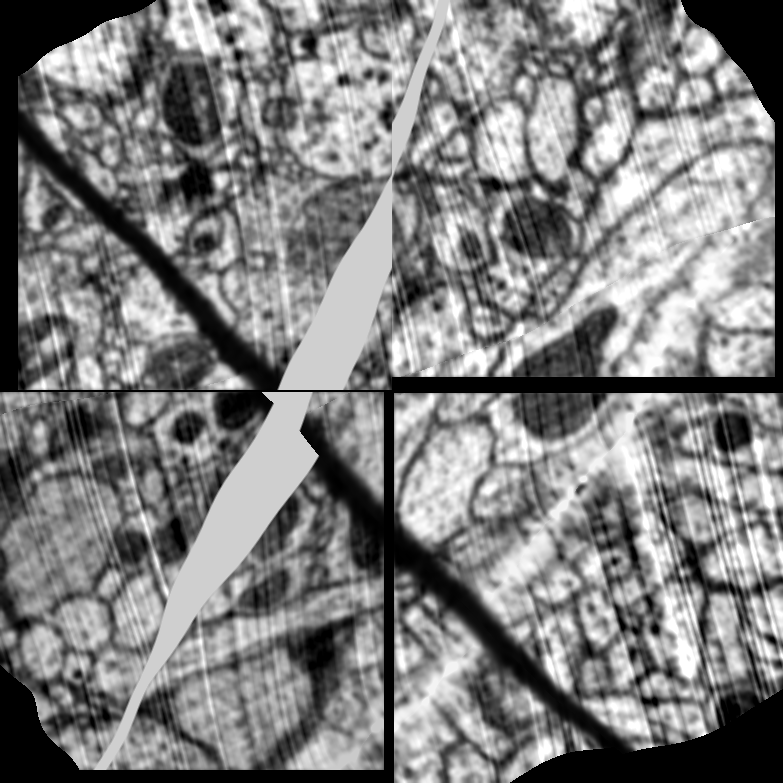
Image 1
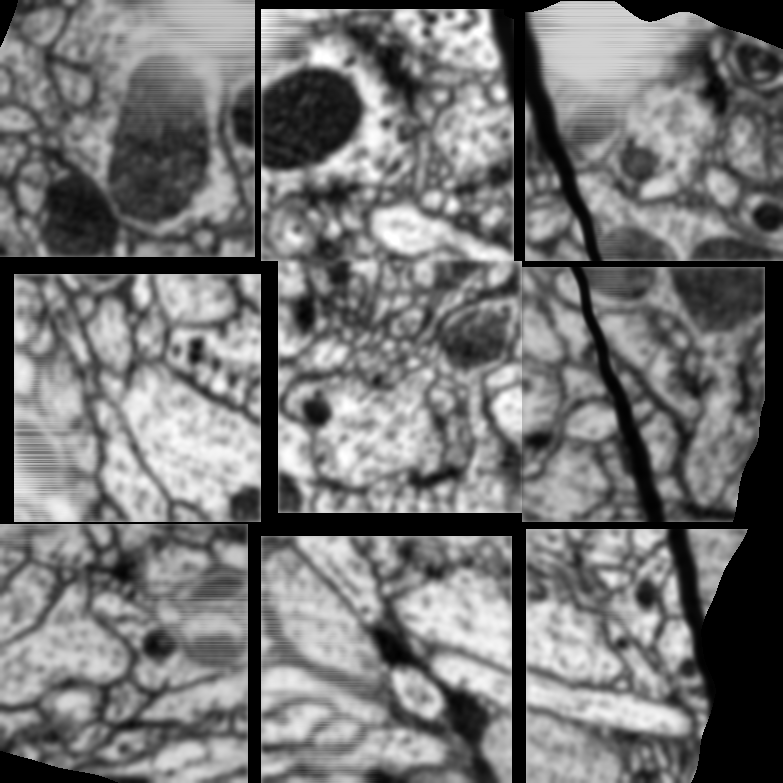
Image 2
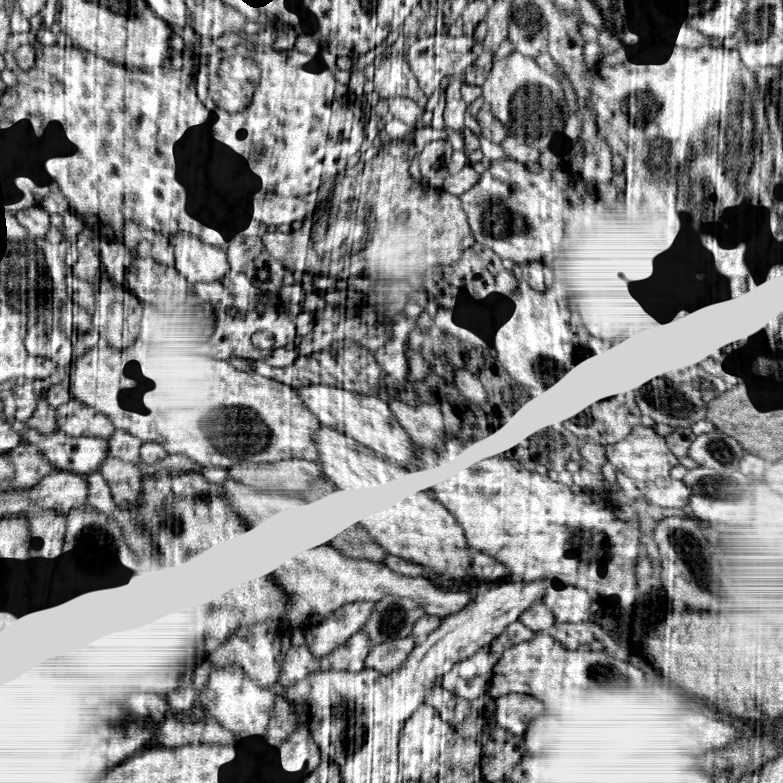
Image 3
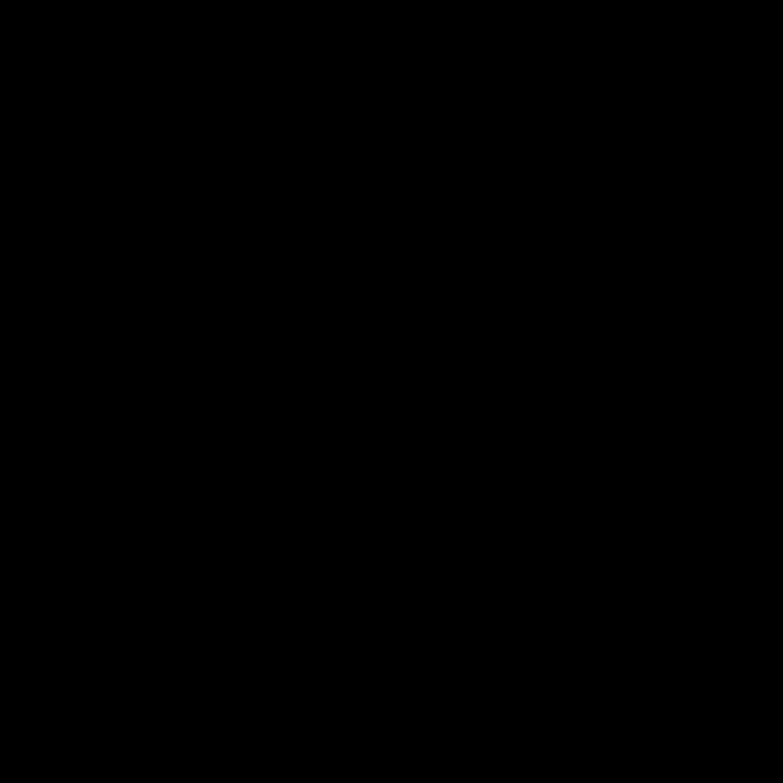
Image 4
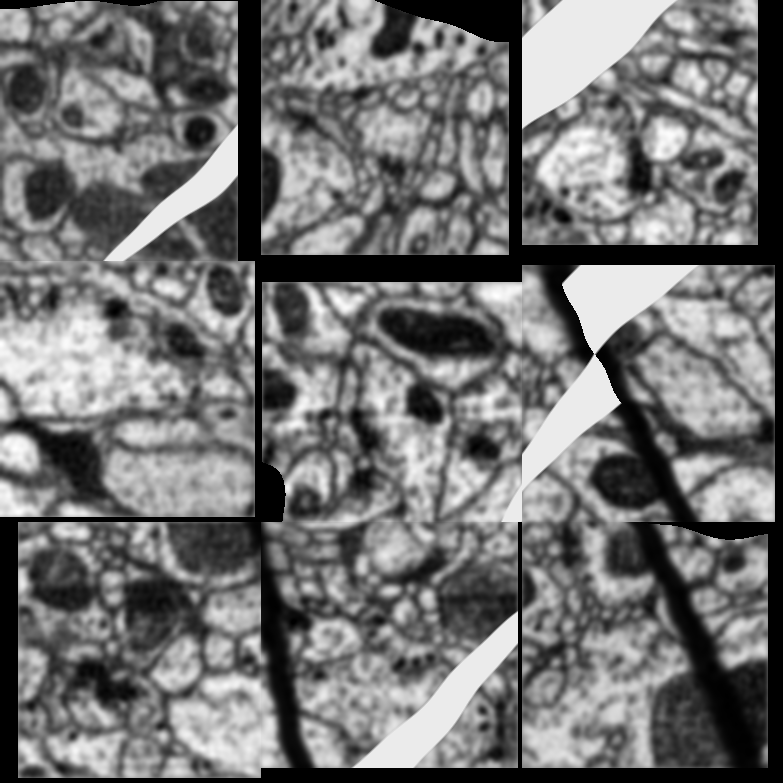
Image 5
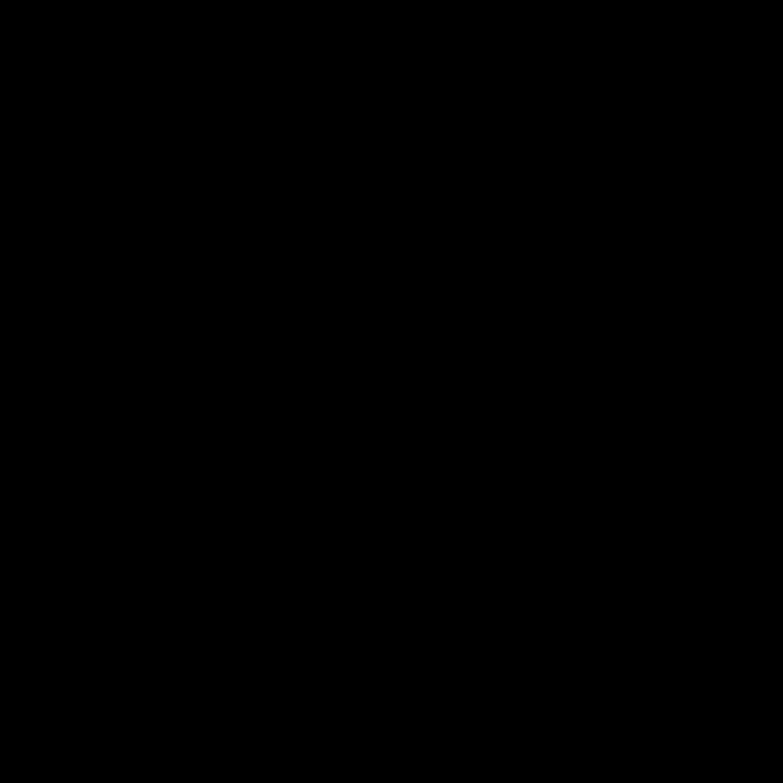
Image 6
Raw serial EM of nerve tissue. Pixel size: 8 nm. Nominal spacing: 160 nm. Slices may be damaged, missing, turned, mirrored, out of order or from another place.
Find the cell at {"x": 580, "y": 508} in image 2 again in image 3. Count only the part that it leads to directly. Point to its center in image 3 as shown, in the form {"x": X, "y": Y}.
{"x": 645, "y": 456}

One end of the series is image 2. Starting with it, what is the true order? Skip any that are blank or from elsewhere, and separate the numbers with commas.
2, 5, 3, 1

